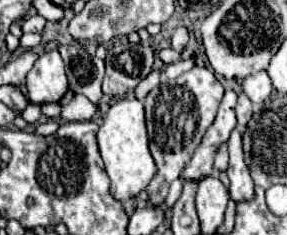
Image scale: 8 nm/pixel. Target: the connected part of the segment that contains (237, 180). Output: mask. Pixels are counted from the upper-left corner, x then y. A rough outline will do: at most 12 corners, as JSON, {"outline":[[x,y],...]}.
{"outline":[[242,134],[228,140],[228,178],[234,202],[254,198],[254,182],[244,162]]}

